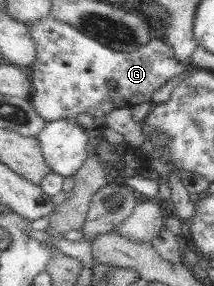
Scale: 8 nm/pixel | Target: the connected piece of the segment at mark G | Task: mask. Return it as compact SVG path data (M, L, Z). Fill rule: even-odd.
M53 16L28 23L28 28L37 52L34 64L27 69L32 82L29 101L45 123L73 119L82 112L101 121L104 114L115 109L152 102L153 93L161 85L177 73L189 71L188 61L177 62L173 49L159 38L135 51L124 52L101 45ZM113 82L115 86L111 86Z

